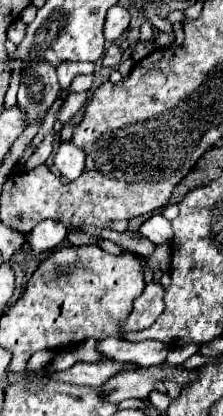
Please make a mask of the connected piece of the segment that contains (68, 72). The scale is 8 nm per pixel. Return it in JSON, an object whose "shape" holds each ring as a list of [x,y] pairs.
{"shape":[[[64,62],[56,68],[58,80],[60,80],[60,98],[66,98],[70,94],[70,82],[78,74],[92,74],[94,62]]]}

